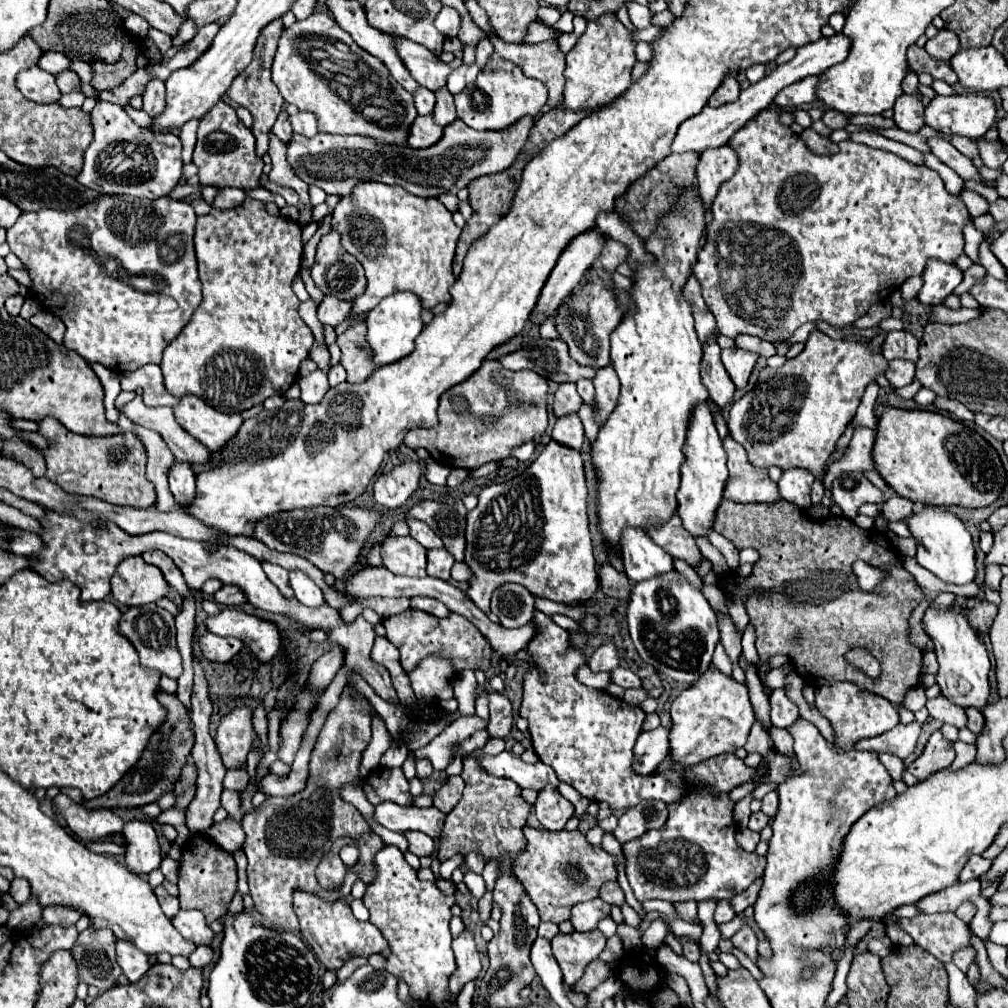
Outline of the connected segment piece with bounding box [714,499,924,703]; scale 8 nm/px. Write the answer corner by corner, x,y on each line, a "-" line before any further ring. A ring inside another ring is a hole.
724,499
718,507
714,529
730,540
738,550
752,547
760,553
760,559
754,563
752,575
746,581
720,581
726,595
744,593
756,593
764,591
766,597
750,597
746,603
750,623
756,627
756,649
762,663
768,663
774,655
790,655
790,659
796,663
798,673
804,677
804,681
810,685
810,677
816,681
816,685
836,683
836,681
854,681
858,687
866,687
868,691
882,695
890,703
902,703
904,695
910,689
920,687
922,677
922,649
910,643
910,615
914,607
924,599
922,587
916,583
916,579
898,565
896,551
890,545
888,537
876,529
860,529
854,525
854,521
844,517
828,517
824,521
812,521
800,507
794,507
794,503
778,501
772,505
758,503
758,505
744,505
734,503
730,499
-
854,561
866,561
876,567
888,569
890,575
872,591
864,593
858,589
852,573
-
802,633
802,641
794,645
794,637
-
862,647
880,663
882,675
886,681
870,681
860,669
850,665
844,657
850,649

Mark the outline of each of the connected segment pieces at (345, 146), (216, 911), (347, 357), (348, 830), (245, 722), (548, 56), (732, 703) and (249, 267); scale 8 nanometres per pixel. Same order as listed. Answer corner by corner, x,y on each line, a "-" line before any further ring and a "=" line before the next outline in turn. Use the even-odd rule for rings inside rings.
456,119
444,129
442,139
426,149
392,147
370,137
318,133
316,137
306,139
294,135
288,143
288,163
304,183
334,195
352,193
358,181
380,181
386,185
400,185
412,195
438,197
442,193
456,193
476,177
508,169
524,147
532,123
534,119
522,119
504,131
476,131
462,123
462,119
=
194,833
186,841
186,847
182,849
178,865
180,865
178,869
180,909
198,909
206,915
208,923
212,923
218,917
224,917
238,883
238,871
232,853
216,845
210,837
206,837
206,833
=
362,319
350,329
346,329
342,335
338,335
336,343
342,351
340,363
348,373
348,381
360,383
370,377
376,367
374,363
370,363
370,345
366,343
366,321
=
342,695
336,709
330,711
312,751
308,787
292,797
268,797
258,809
244,815
242,829
246,833
246,841
242,851
248,857
250,895
256,911
278,931
300,933
300,923
292,909
294,891
306,891
326,901
350,897
350,889
358,879
358,873
348,873
338,891
324,891
314,877
314,869
336,839
360,839
372,831
360,811
340,795
346,783
358,781
358,765
368,741
370,703
362,697
352,701
350,695
=
242,705
220,717
216,729
216,747
226,769
244,769
246,755
256,739
262,739
252,725
252,709
=
488,35
494,45
494,51
512,63
516,63
526,77
542,81
548,89
548,105
552,109
562,107
564,103
564,69
566,55
562,53
558,41
544,41
534,45
516,45
506,43
498,35
=
710,667
698,683
690,685
674,699
670,715
670,755
684,767
720,753
730,753
736,747
744,747
748,731
756,721
748,695
748,685
738,683
732,675
724,675
716,667
=
246,197
238,207
214,207
208,215
198,217
194,243
202,281
202,303
190,323
164,351
160,363
164,385
178,399
196,395
220,413
242,413
264,403
270,395
284,395
296,383
300,361
308,357
314,345
314,335
298,313
300,299
292,291
292,279
300,271
304,247
302,229
290,219
268,215
262,201

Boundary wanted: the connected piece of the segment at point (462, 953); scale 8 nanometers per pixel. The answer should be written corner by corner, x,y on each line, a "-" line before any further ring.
468,929
452,941
452,949
456,955
456,973
450,975
450,995
456,997
468,981
474,981
480,975
482,965
474,945
474,935

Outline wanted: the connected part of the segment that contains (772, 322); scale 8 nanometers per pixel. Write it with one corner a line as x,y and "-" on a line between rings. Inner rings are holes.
762,111
754,119
750,119
738,133
728,141
728,145
736,151
738,155
738,171
722,183
714,203
712,203
712,215
714,221
710,223
710,231
706,235
706,243
698,253
698,263
694,265
694,275
698,277
702,285
702,297
708,305
708,309
714,313
718,331
726,337
736,337
736,335
754,335
764,341
786,341
800,325
808,321
828,321
830,325
844,327
852,325
858,317
862,317
874,303
884,301
890,297
894,289
898,289
908,277
922,275
926,269
928,259
940,259
944,263
954,263
960,255
964,255
964,227
968,221
972,221
966,205
958,195
952,195
938,171
926,167
926,165
916,165
910,163
890,151
882,149
872,149
864,143
854,143
854,141
842,141
840,151
834,153
832,157
826,155
814,155
804,147
798,135
790,131
790,127
784,127
778,123
778,113
776,111

